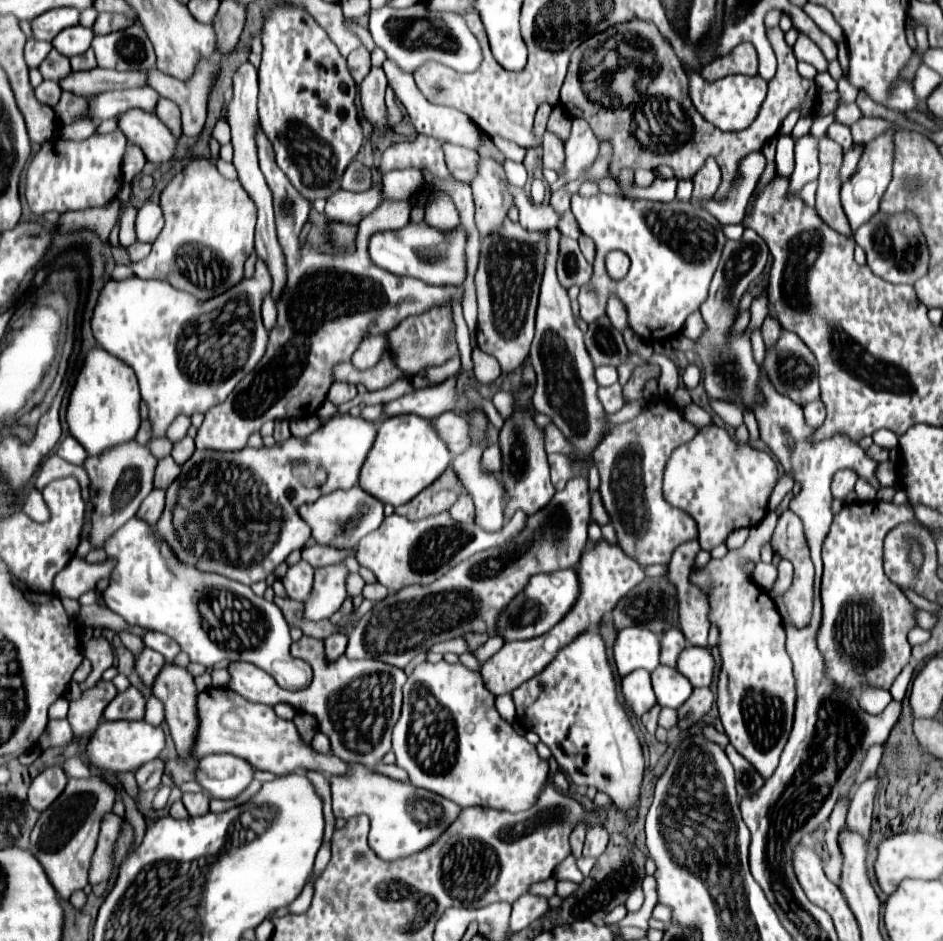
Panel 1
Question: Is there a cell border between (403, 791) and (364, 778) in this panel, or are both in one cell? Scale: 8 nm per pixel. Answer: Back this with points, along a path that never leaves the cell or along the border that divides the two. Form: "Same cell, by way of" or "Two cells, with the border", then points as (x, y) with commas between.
Same cell, by way of (382, 789)

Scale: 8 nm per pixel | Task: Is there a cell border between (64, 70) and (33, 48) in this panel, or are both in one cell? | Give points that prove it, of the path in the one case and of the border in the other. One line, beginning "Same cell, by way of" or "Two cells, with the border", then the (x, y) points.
Two cells, with the border (39, 68), (39, 66), (44, 62), (44, 59), (46, 59), (46, 57), (48, 56), (48, 53), (50, 53), (50, 51), (53, 48)

